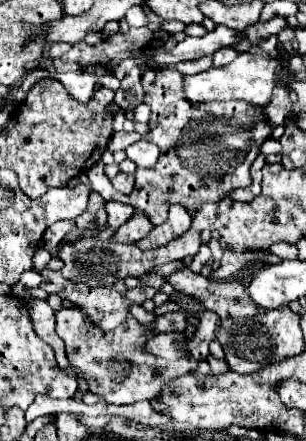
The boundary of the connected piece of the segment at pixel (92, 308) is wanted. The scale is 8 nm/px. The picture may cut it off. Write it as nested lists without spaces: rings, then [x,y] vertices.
[[[42,270],[42,284],[40,288],[44,292],[50,292],[50,294],[58,294],[60,298],[64,300],[70,300],[78,310],[84,312],[86,318],[92,318],[92,322],[100,328],[100,330],[114,330],[116,326],[120,326],[122,322],[126,322],[128,314],[130,314],[130,308],[132,308],[132,302],[126,298],[126,284],[124,282],[116,282],[114,288],[112,286],[102,286],[102,288],[90,288],[86,284],[76,284],[76,282],[70,282],[66,278],[60,276],[58,270]]]

